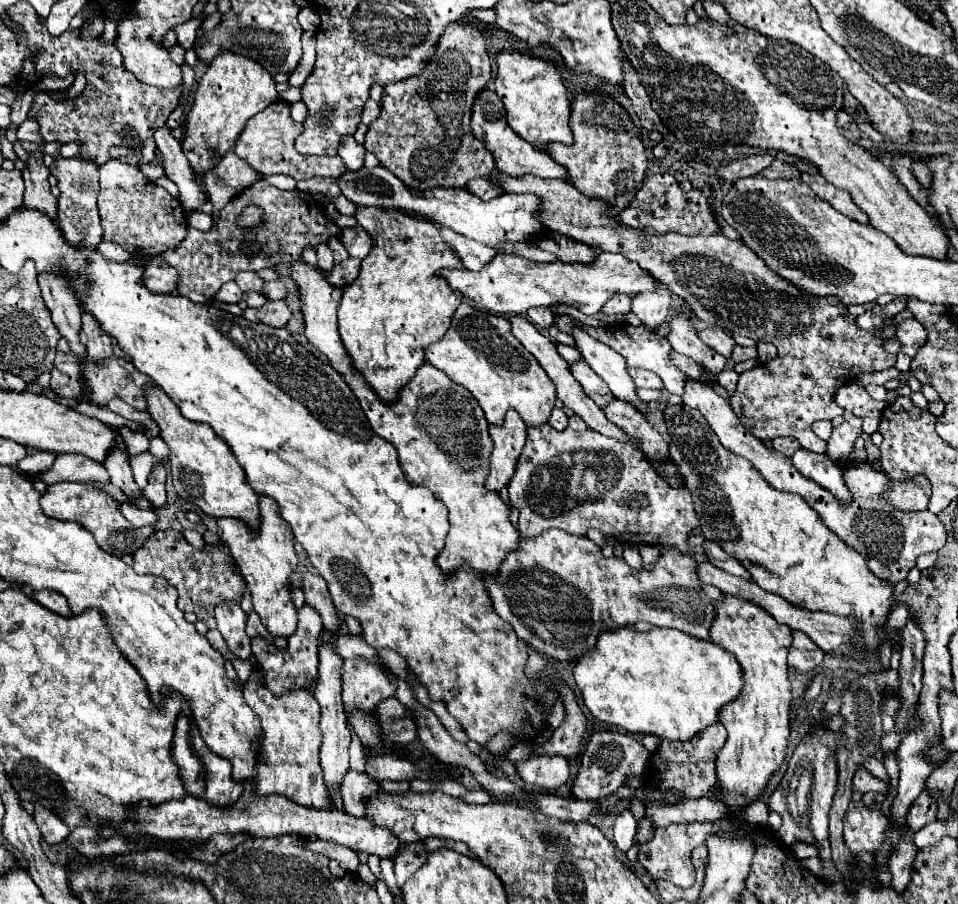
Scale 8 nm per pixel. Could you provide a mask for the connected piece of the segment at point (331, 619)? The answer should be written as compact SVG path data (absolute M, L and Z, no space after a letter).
M315 576L309 584L303 584L305 592L305 602L311 604L323 618L323 626L327 630L337 630L337 616L335 616L335 606L331 602L331 596L327 592L327 584L321 576Z

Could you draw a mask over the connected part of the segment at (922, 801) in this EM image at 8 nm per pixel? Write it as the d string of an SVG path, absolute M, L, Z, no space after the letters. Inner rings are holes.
M919 794L915 802L911 804L911 810L907 812L907 824L913 832L923 828L925 824L933 822L937 818L937 804L929 794Z

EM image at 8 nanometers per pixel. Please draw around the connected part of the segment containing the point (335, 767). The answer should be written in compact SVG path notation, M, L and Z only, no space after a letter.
M319 642L319 680L313 690L319 706L321 706L321 732L323 732L323 744L321 744L321 768L325 772L327 786L339 786L343 774L349 770L349 726L347 726L347 714L343 710L341 702L341 664L343 660L335 654L333 646Z

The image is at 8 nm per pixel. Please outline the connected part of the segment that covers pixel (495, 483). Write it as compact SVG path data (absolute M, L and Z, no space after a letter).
M515 410L507 412L503 424L495 426L489 424L489 436L493 440L493 452L489 460L489 474L487 474L487 488L501 490L507 486L515 472L517 458L525 446L525 432L527 426L523 424L521 416Z

